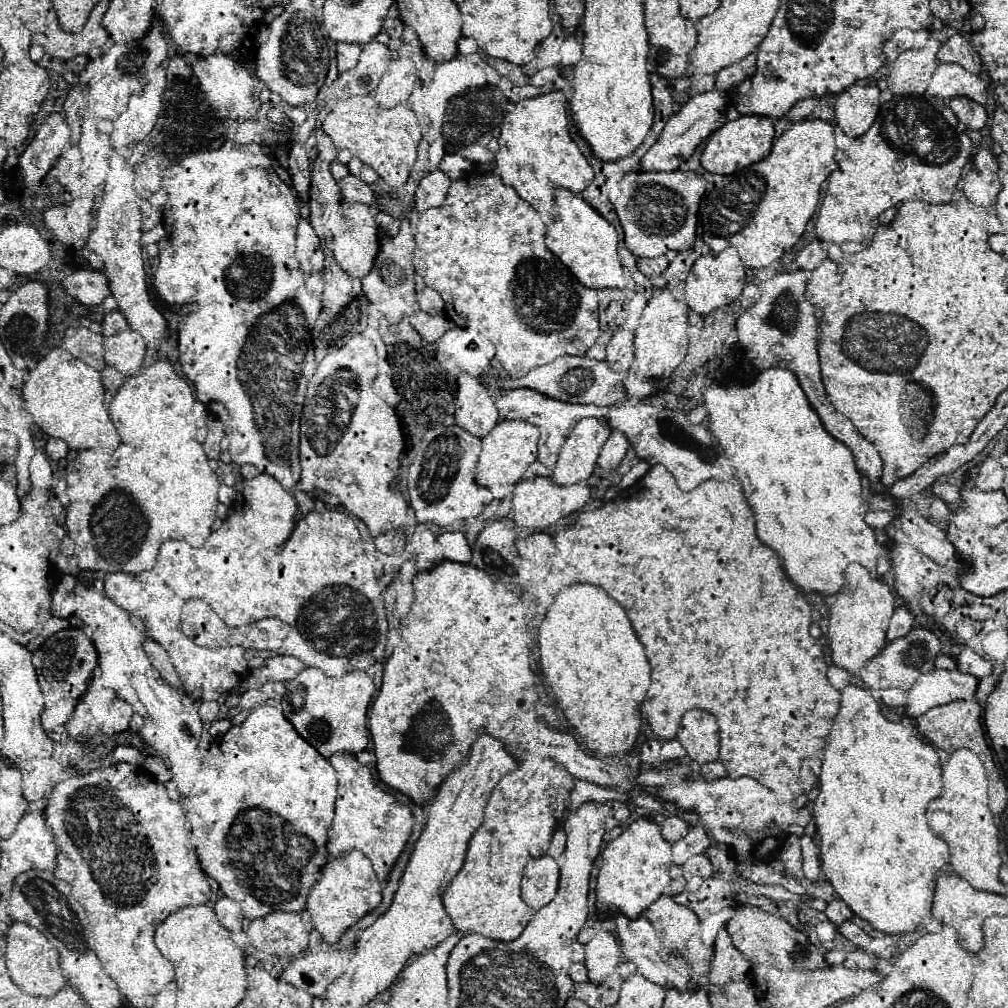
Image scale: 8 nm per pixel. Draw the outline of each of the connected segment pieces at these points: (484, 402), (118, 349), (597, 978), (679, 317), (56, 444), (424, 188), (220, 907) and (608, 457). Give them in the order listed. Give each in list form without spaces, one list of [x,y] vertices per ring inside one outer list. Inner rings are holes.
[[[469,373],[457,375],[455,425],[469,431],[473,437],[485,437],[499,421],[497,407],[489,389]]]
[[[131,329],[109,335],[103,339],[103,357],[107,365],[129,377],[139,371],[145,359],[145,341],[137,331]]]
[[[597,933],[593,941],[585,945],[585,969],[591,983],[601,985],[619,965],[620,945],[611,933]]]
[[[659,287],[653,291],[651,299],[647,301],[647,307],[641,315],[641,323],[635,329],[635,363],[633,373],[641,379],[655,379],[663,381],[669,379],[675,371],[675,367],[685,359],[689,349],[689,337],[687,337],[687,307],[681,305],[669,287]]]
[[[49,437],[47,439],[47,447],[45,447],[45,451],[47,451],[47,455],[51,457],[51,459],[61,459],[61,457],[65,457],[67,455],[67,451],[69,451],[69,447],[67,447],[67,443],[65,441],[61,441],[61,439],[55,439],[55,437]]]
[[[441,171],[427,173],[417,185],[414,198],[415,209],[420,213],[425,209],[441,205],[443,197],[447,195],[449,183],[451,183],[451,179],[447,175],[443,175]]]
[[[219,897],[213,905],[219,921],[229,929],[229,931],[239,931],[241,929],[241,921],[243,921],[243,913],[237,901],[229,899],[229,897]]]
[[[611,429],[597,465],[601,469],[615,469],[621,463],[621,459],[625,457],[625,453],[627,453],[627,439],[619,431]]]

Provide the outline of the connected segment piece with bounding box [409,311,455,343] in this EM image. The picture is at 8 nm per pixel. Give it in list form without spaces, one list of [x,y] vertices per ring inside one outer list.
[[[417,311],[415,315],[409,317],[409,323],[413,325],[413,329],[429,343],[437,341],[447,329],[455,327],[451,321],[443,319],[441,315],[427,315],[423,311]]]

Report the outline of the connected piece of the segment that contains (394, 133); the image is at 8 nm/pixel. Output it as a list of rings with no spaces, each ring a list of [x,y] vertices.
[[[373,95],[337,99],[321,119],[321,129],[331,137],[337,149],[347,149],[353,157],[373,167],[391,189],[399,187],[407,179],[407,173],[415,161],[417,143],[421,139],[419,121],[409,105],[403,103],[381,109]]]

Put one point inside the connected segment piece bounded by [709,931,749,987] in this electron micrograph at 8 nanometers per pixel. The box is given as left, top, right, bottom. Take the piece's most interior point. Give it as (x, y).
(725, 960)

